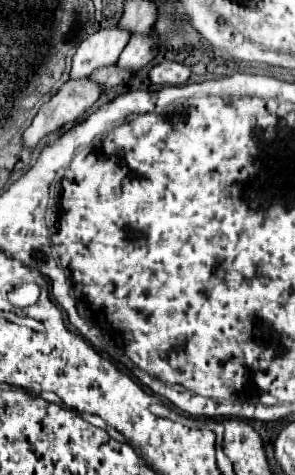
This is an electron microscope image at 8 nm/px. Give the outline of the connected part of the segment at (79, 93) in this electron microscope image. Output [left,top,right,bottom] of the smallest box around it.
[24,78,102,150]

